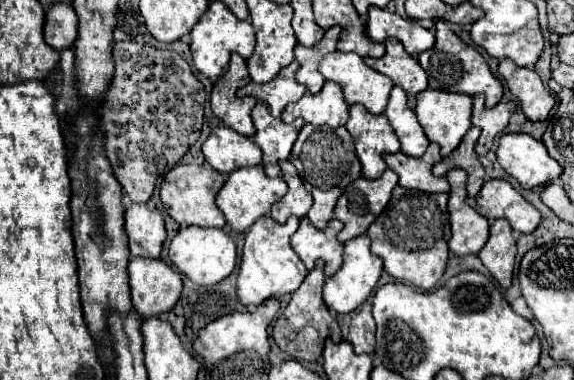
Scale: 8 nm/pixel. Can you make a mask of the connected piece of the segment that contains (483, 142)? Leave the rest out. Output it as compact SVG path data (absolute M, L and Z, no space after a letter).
M473 97L471 123L475 127L481 127L481 137L479 137L477 145L475 145L477 155L485 155L491 149L495 137L501 135L501 131L507 127L509 117L511 117L513 111L515 111L515 103L511 103L511 101L501 101L495 107L485 109L481 99Z

